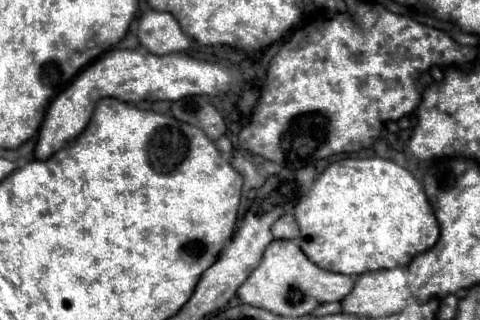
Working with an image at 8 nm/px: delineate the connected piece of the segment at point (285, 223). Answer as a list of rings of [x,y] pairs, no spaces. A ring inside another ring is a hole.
[[[282,214],[272,224],[272,236],[276,240],[294,240],[294,238],[300,238],[300,228],[298,228],[294,216],[292,214]]]

